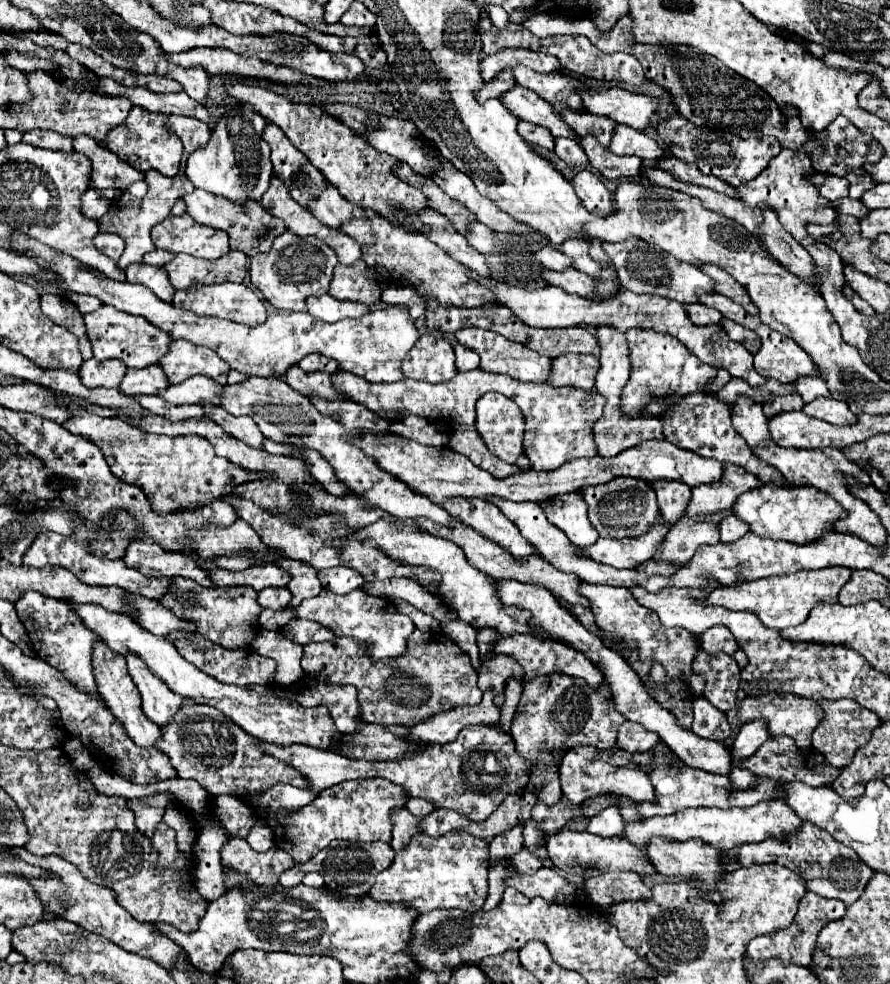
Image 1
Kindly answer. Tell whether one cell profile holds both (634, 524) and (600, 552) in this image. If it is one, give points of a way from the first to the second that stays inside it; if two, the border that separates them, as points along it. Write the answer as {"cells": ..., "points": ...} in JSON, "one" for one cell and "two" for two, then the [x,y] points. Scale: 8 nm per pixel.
{"cells":"two","points":[[600,536],[620,540],[642,538],[650,530],[655,529],[660,518]]}

